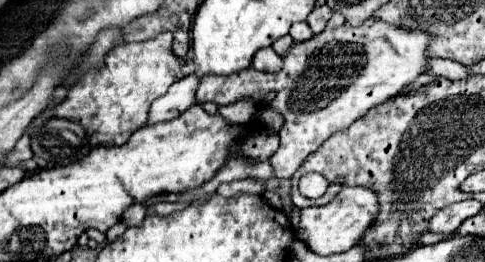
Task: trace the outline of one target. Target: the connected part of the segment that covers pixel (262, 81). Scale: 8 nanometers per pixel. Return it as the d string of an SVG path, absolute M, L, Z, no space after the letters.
M373 18L361 26L343 24L335 30L325 28L321 34L295 44L285 54L285 64L277 74L247 68L233 76L205 76L199 82L197 102L233 104L241 98L259 102L269 90L277 96L269 104L285 116L279 132L279 150L269 158L277 178L291 178L309 154L313 154L335 132L347 130L357 118L373 106L387 102L403 92L417 76L427 72L429 44L435 36L423 30L407 30Z

